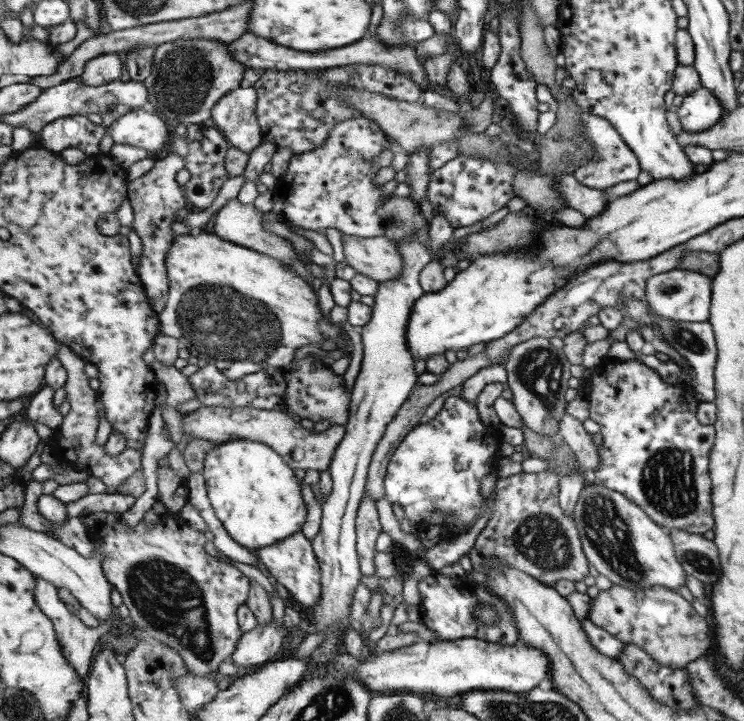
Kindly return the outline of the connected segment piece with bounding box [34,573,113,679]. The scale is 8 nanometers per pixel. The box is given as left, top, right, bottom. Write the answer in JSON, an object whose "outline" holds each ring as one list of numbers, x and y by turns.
{"outline":[[35,573,35,578,37,578,37,587,35,587,34,593,37,596,37,602,41,606,41,610,54,622,55,630,59,636,59,643,63,647,65,657,67,657,67,660,69,660,75,670,79,672,79,676,87,679,92,670,91,662,93,662,95,650,100,645,99,638,111,631,113,618,109,617,103,623,100,622,96,627,90,628,83,620,77,618,76,613,67,608,67,603,62,598,59,598,57,585,47,581,47,579,43,579,37,573]]}

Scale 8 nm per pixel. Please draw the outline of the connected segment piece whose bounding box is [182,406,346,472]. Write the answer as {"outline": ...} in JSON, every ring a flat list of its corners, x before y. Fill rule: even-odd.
{"outline":[[201,406,199,409,182,416,184,437,195,435,201,440,211,440,217,444,228,441,251,440,267,444,295,470,329,471,332,459,337,453,340,443,344,440,346,426,332,426,326,431,315,433,303,428,289,415,279,410,251,409,250,407,220,408]]}

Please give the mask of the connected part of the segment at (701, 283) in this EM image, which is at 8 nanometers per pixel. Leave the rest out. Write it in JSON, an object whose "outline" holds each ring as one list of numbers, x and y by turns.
{"outline":[[673,268,647,278,644,301,656,314,681,322,705,322,708,320,710,305,711,278,695,270]]}

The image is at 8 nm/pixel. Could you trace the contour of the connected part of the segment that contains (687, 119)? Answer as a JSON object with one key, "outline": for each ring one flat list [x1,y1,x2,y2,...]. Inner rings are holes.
{"outline":[[703,87,684,96,676,110,681,130,699,133,715,125,721,117,719,99]]}

